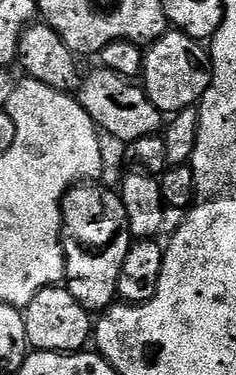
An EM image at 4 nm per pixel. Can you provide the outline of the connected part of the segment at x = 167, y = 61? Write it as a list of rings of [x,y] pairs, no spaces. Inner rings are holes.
[[[171,30],[146,49],[141,73],[143,89],[162,114],[174,116],[187,108],[196,107],[206,94],[213,79],[212,59],[206,47],[204,50],[202,46],[200,41],[187,37],[181,31]]]

